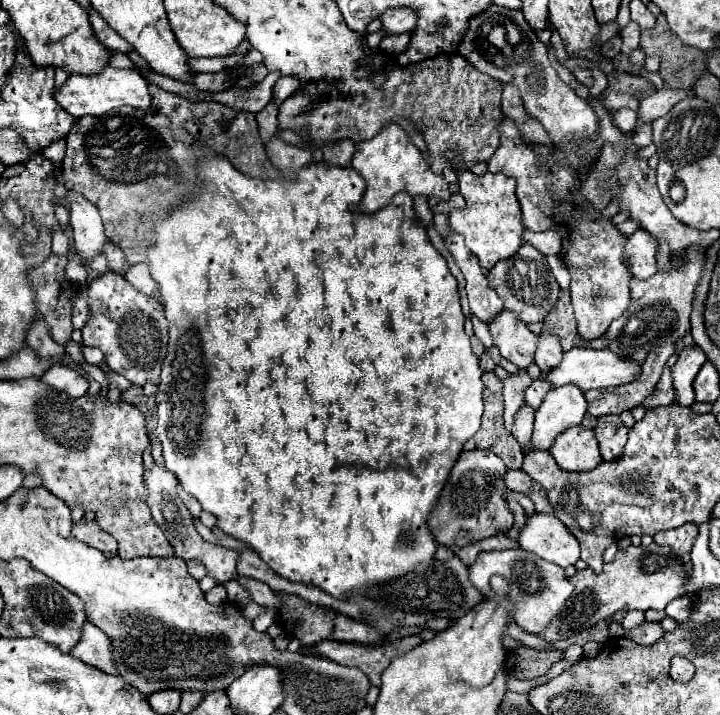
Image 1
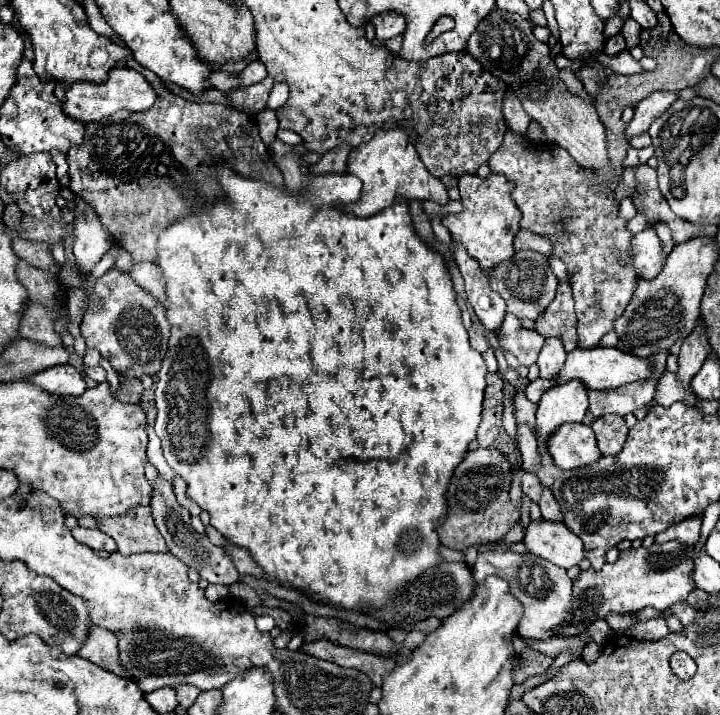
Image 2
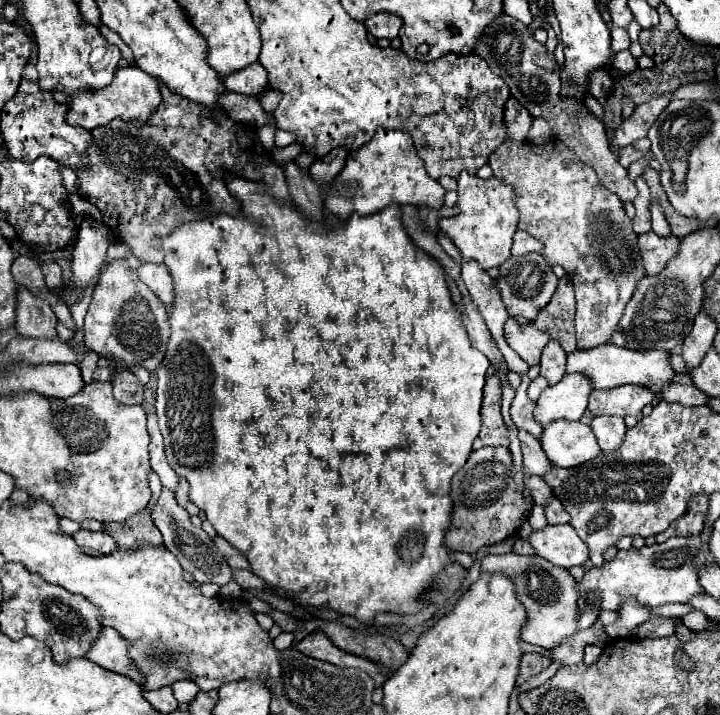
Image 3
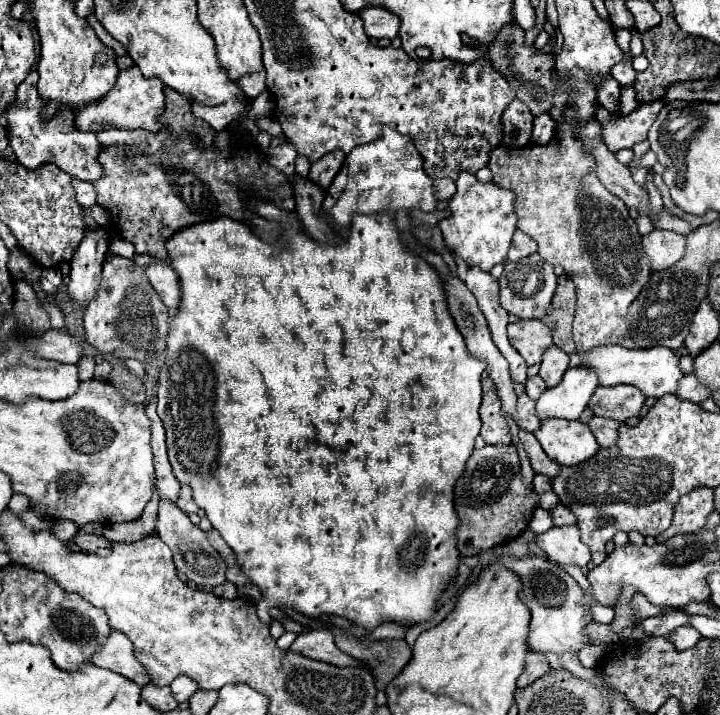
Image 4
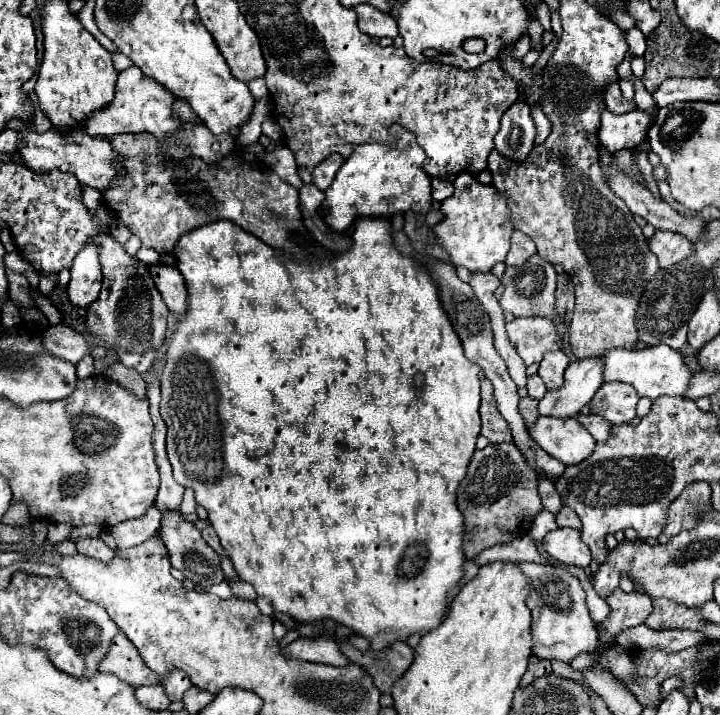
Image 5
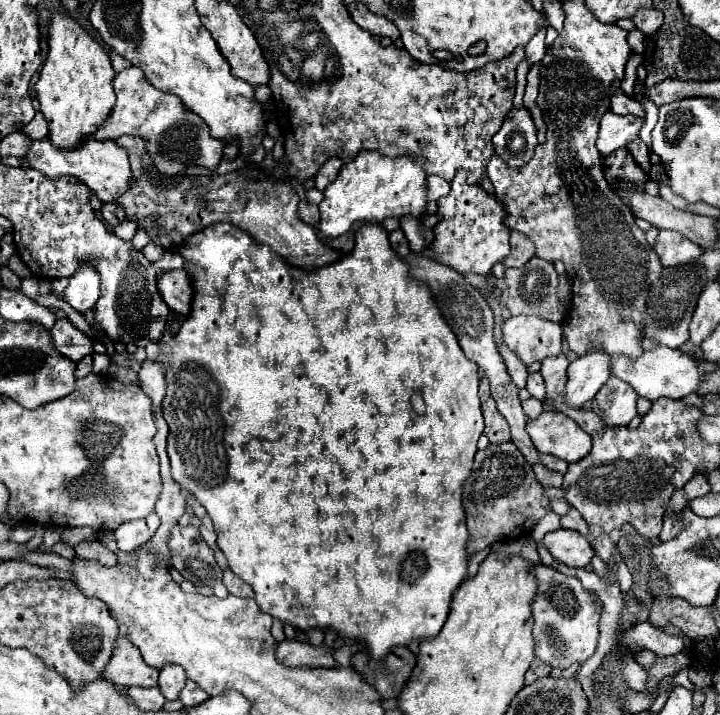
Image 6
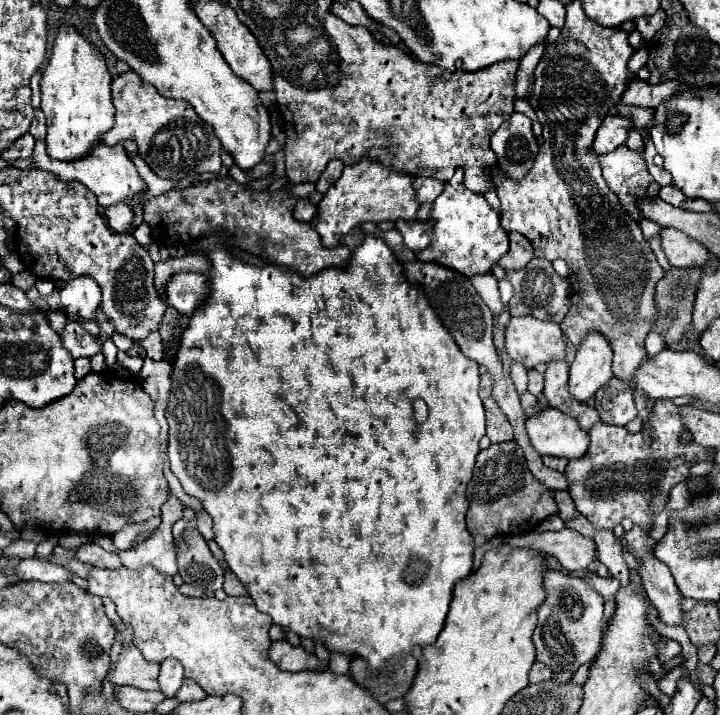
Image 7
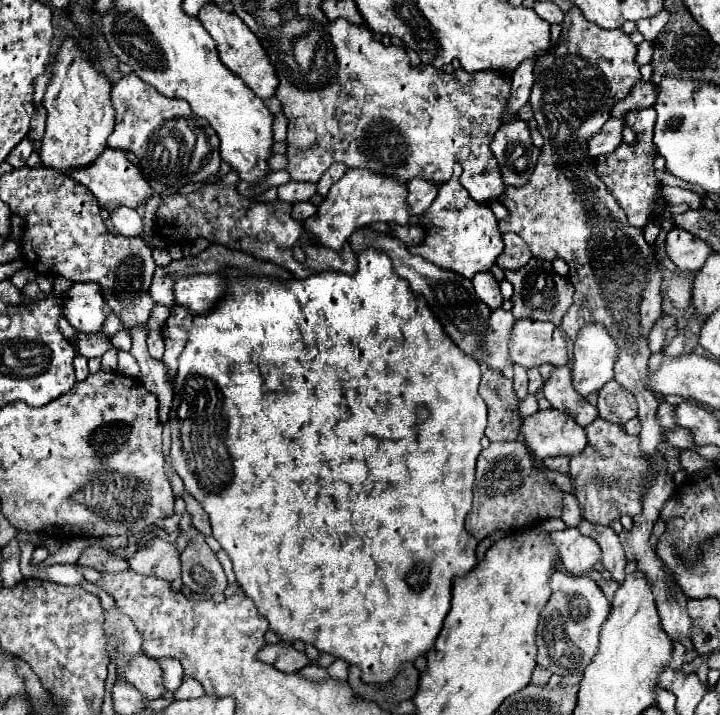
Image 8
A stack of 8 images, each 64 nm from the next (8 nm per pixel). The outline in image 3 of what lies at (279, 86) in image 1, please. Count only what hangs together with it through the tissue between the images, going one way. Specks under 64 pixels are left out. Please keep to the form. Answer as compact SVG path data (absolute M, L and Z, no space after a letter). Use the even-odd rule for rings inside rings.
M268 90L266 96L262 98L262 106L264 106L264 110L266 110L266 112L274 112L276 106L280 104L282 96L284 96L284 94L282 94L280 90Z

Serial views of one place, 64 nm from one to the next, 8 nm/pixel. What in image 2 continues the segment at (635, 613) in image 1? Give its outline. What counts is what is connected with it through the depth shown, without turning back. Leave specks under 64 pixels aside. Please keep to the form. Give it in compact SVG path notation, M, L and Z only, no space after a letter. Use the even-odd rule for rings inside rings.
M612 614L612 616L606 616L606 622L614 630L628 630L634 624L638 624L638 618L634 614Z

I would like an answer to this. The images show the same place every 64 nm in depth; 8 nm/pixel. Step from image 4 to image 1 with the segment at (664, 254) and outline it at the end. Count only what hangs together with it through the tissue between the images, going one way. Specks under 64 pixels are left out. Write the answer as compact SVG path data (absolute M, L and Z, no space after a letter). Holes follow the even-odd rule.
M636 230L626 238L624 262L634 278L648 280L656 274L656 250L656 242L644 230Z

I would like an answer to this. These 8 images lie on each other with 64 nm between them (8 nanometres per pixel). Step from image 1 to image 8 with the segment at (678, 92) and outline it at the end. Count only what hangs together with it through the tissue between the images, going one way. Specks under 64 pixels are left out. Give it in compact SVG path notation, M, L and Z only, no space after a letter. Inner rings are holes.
M608 118L608 122L602 126L602 130L592 136L590 144L588 144L588 154L592 158L602 156L602 154L610 154L614 152L620 144L622 144L622 130L624 130L626 122L624 118Z

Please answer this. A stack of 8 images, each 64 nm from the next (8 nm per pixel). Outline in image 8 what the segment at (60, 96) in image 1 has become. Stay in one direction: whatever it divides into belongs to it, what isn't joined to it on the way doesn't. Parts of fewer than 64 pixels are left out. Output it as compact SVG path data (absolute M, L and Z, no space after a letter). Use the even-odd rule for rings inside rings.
M134 72L112 86L116 128L108 146L130 150L138 156L142 170L166 186L182 186L216 176L220 170L220 142L214 128L198 118L186 100L166 98Z

